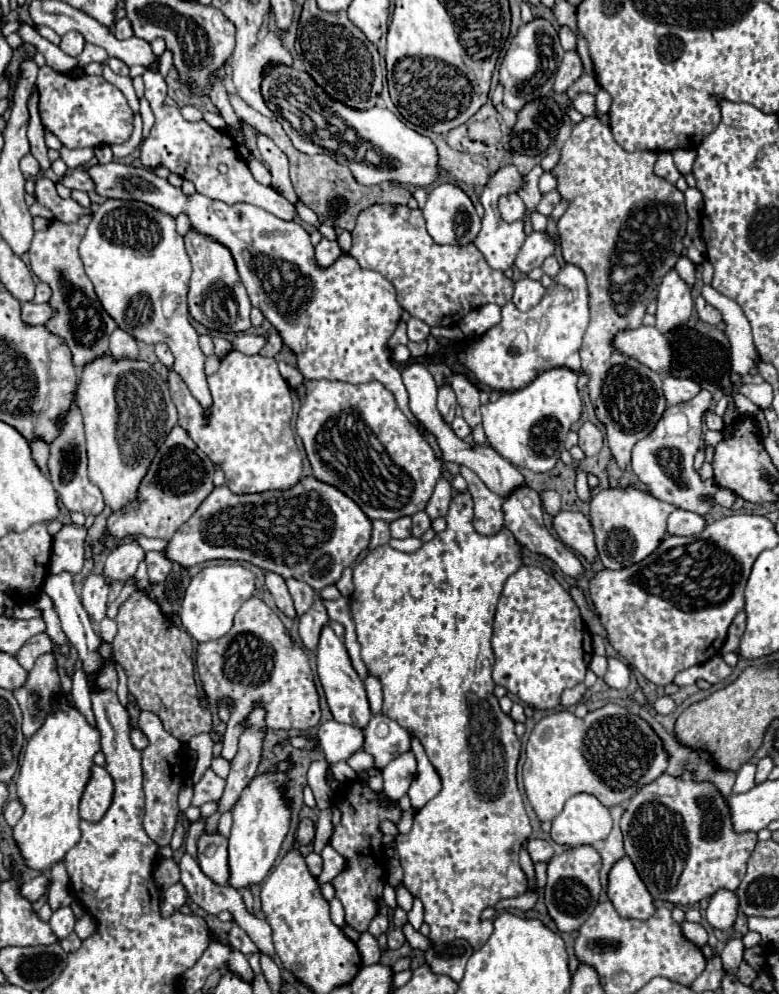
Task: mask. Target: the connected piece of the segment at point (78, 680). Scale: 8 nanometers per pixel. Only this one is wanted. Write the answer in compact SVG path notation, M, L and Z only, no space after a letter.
M77 661L77 671L73 675L73 699L75 699L75 707L79 709L79 713L83 713L83 717L87 717L89 725L95 727L95 717L93 717L93 709L91 709L91 693L87 687L85 673L81 669L81 661Z

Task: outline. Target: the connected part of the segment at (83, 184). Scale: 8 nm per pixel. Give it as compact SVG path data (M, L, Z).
M75 169L75 171L67 173L67 175L61 179L61 183L63 183L65 187L69 187L69 189L79 189L79 191L87 191L87 193L95 189L95 183L91 181L89 173L85 173L83 169Z

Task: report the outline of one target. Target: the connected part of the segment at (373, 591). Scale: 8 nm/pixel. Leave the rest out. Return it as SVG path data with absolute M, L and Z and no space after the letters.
M457 493L453 497L445 519L447 519L447 529L443 533L437 533L435 539L425 543L419 551L401 553L401 551L393 549L391 545L379 545L361 563L357 563L355 569L353 569L355 591L353 591L353 601L351 601L351 612L353 619L355 619L355 627L357 627L357 637L359 637L359 643L361 643L361 657L365 661L367 669L369 669L369 675L377 677L381 681L381 685L383 685L383 715L397 721L401 727L405 727L409 731L409 735L413 735L413 737L417 737L421 741L429 761L437 769L437 773L441 777L441 783L443 783L443 789L439 791L439 795L433 797L423 809L419 809L415 813L415 821L413 821L411 831L407 835L397 835L395 837L401 867L405 871L403 883L425 905L425 921L431 927L429 941L433 945L441 945L441 943L447 943L447 941L453 941L453 939L467 939L473 949L481 949L487 943L487 939L491 937L491 933L493 933L493 921L481 921L483 909L495 905L499 899L509 899L509 897L523 895L529 889L527 875L519 867L519 849L523 847L523 843L531 835L529 817L525 813L523 799L519 795L517 779L515 779L515 767L517 767L517 761L519 761L521 743L519 743L519 739L517 739L517 735L513 731L513 727L515 727L513 719L509 715L505 715L501 711L501 707L499 707L499 701L497 701L497 697L493 693L495 681L491 677L493 663L495 663L495 655L493 655L493 649L491 649L495 607L497 607L497 601L501 597L505 581L523 563L521 561L523 547L515 541L513 533L507 531L507 529L501 529L497 535L491 535L491 537L479 535L475 531L475 527L473 527L473 499L471 499L469 493Z

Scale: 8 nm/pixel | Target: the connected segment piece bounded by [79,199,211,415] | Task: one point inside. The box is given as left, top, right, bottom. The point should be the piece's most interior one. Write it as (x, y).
(131, 252)

